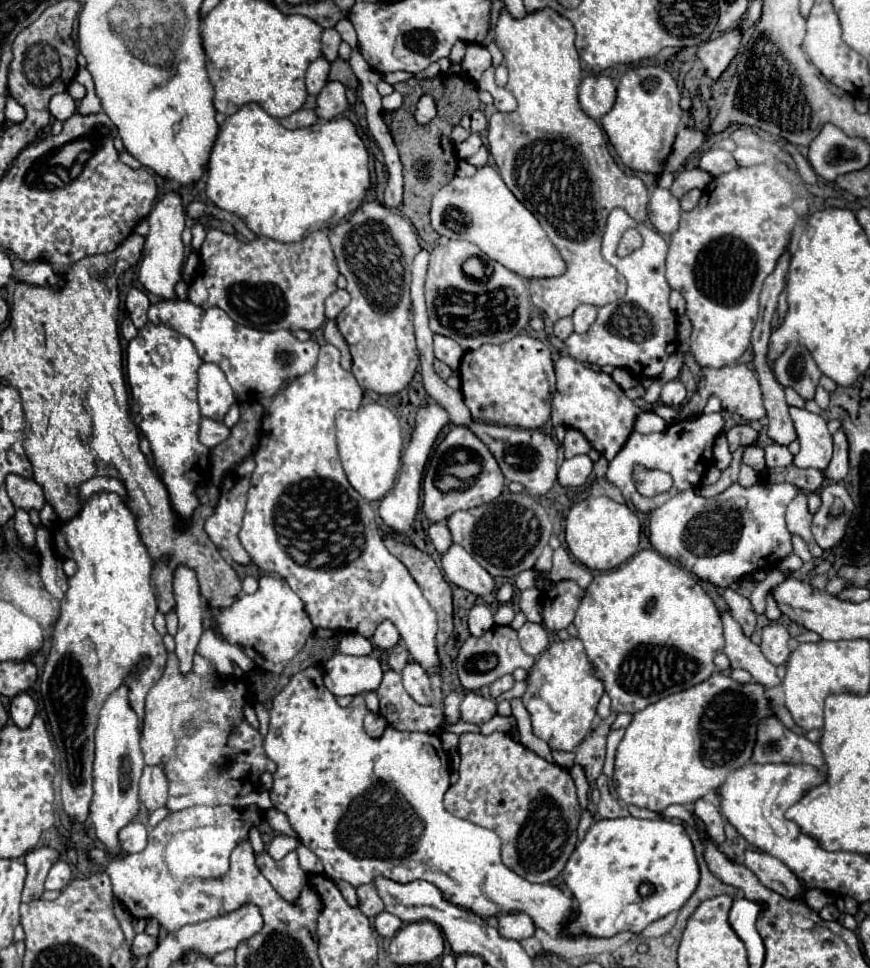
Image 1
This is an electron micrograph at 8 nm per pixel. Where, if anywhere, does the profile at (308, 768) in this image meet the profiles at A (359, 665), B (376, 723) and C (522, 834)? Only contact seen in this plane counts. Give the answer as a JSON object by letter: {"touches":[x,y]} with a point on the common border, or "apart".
{"A":{"touches":[325,684]},"B":{"touches":[367,732]},"C":{"touches":[499,839]}}

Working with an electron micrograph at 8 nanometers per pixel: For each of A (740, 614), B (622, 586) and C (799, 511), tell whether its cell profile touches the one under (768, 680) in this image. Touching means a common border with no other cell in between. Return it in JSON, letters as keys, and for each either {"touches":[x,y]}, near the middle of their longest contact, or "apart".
{"A":{"touches":[739,625]},"B":{"touches":[722,632]},"C":"apart"}

